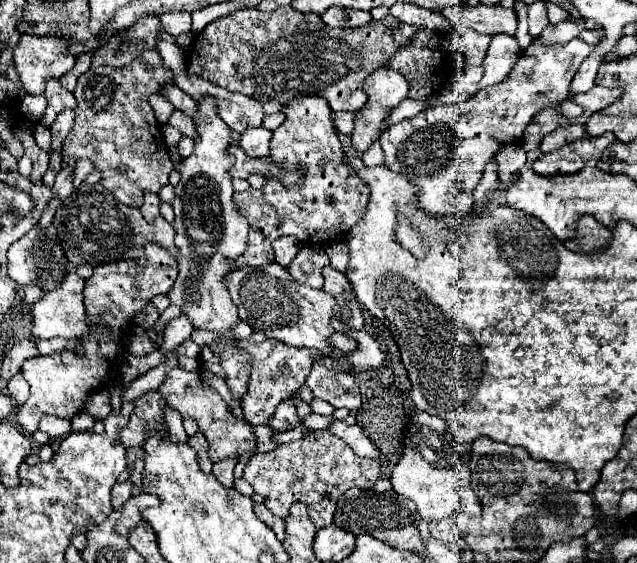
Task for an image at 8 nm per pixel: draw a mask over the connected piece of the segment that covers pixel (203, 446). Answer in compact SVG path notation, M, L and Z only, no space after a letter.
M201 433L189 437L189 445L191 445L197 453L201 453L201 457L205 457L207 451L209 451L209 441L207 441L205 435L201 435Z

